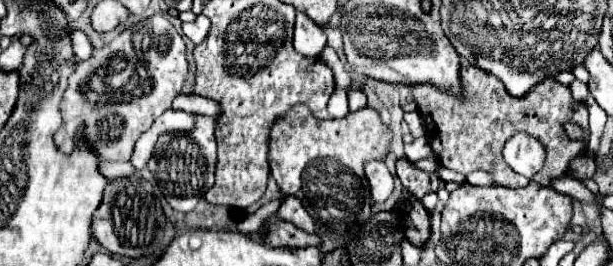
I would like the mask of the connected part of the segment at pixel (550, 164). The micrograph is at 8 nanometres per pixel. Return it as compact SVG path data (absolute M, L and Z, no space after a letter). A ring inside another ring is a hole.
M461 60L461 88L465 98L453 98L437 90L437 86L425 82L411 86L413 102L417 104L425 128L427 138L433 148L433 154L441 164L449 170L469 174L473 170L485 170L493 176L493 186L507 188L525 188L529 180L513 172L503 160L503 146L515 132L527 132L535 136L545 146L545 164L533 176L533 180L541 186L549 186L549 182L557 176L565 176L569 170L569 162L579 156L587 146L577 146L577 142L569 142L565 138L565 130L561 130L561 122L565 118L573 118L573 122L581 122L587 130L587 106L583 102L575 102L571 90L551 78L545 78L537 86L533 86L525 96L511 96L503 82L493 74L481 70L479 66L467 64Z

